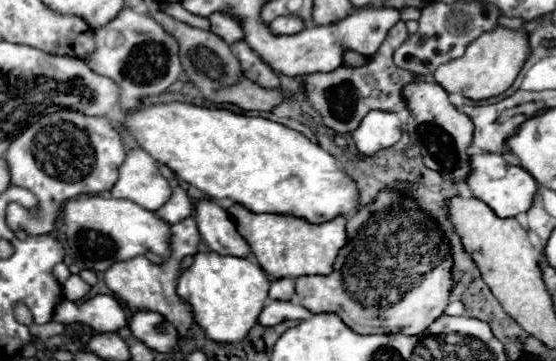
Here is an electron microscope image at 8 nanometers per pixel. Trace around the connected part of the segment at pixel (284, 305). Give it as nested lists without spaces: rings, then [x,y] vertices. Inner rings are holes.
[[[271,300],[263,308],[259,322],[263,326],[275,326],[281,320],[305,320],[305,318],[311,318],[311,316],[313,314],[307,308],[303,308],[301,304],[295,304],[291,300]]]

